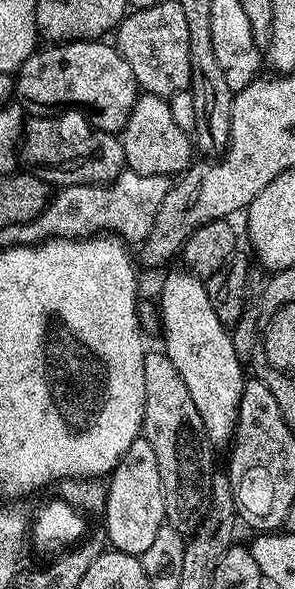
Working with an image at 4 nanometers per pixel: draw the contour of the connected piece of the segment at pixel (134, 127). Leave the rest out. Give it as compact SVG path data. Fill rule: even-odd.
M141 93L128 117L128 123L122 131L124 143L124 161L127 169L139 174L180 176L193 165L194 142L189 131L174 124L174 115L170 113L167 101L156 94Z

